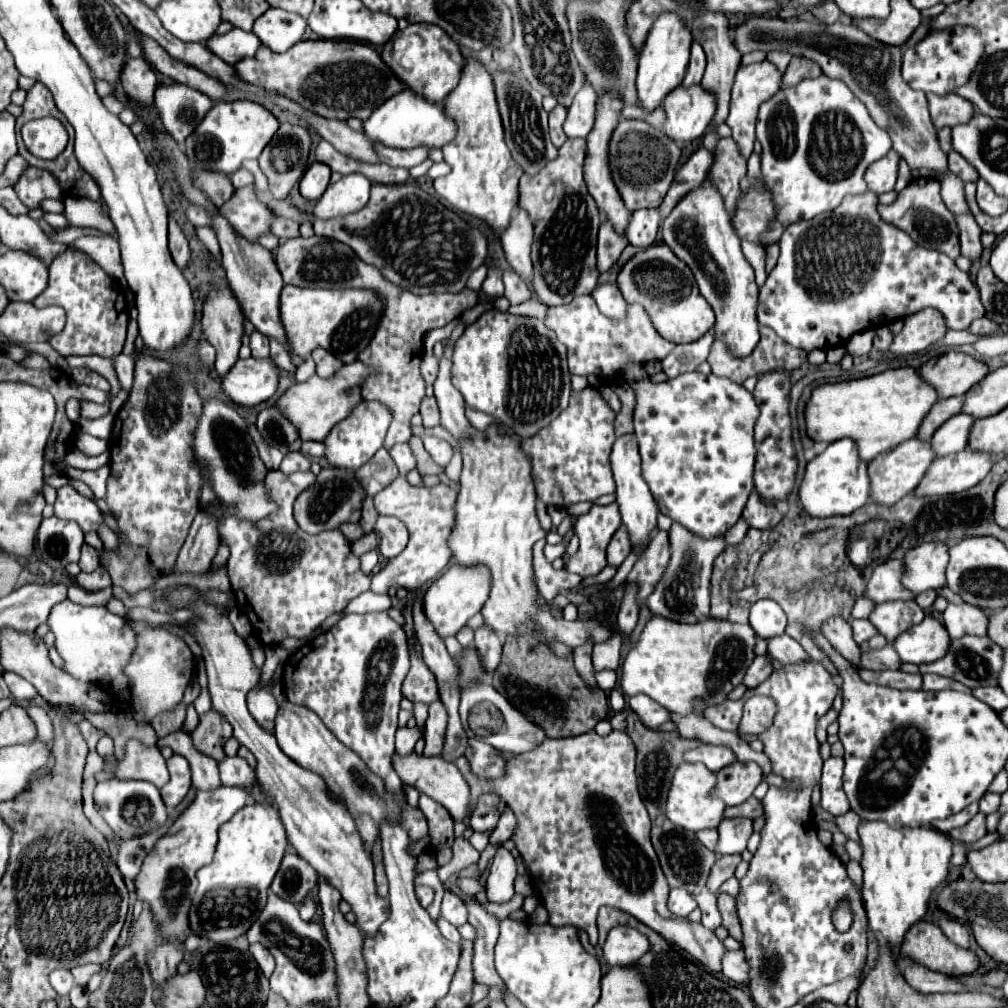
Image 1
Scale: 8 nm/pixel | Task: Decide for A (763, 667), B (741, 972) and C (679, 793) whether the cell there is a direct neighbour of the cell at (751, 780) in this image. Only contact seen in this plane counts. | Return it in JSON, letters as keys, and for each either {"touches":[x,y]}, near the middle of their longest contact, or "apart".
{"A":"apart","B":"apart","C":{"touches":[712,790]}}

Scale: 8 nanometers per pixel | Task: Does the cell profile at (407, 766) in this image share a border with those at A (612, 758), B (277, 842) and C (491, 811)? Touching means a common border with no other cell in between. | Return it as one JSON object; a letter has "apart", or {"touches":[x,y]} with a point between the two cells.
{"A":{"touches":[465,780]},"B":"apart","C":{"touches":[471,812]}}

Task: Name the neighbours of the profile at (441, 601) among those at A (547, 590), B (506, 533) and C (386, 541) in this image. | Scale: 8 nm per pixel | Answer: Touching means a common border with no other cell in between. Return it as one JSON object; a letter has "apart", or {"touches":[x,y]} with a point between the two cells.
{"A":"apart","B":{"touches":[488,574]},"C":"apart"}

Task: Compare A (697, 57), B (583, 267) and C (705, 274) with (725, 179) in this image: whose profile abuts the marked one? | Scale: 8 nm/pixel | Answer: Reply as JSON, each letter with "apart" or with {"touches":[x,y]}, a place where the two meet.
{"A":"apart","B":"apart","C":{"touches":[719,192]}}

